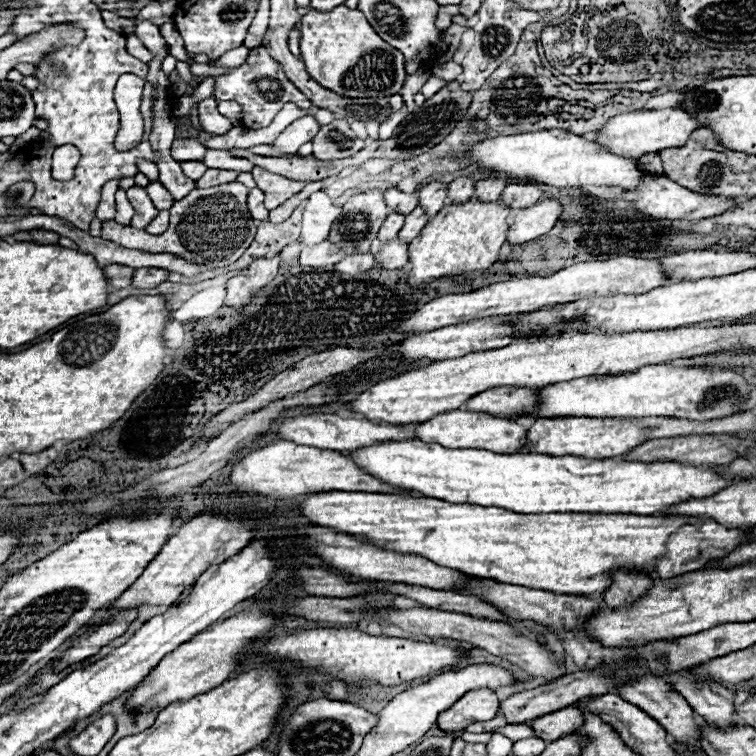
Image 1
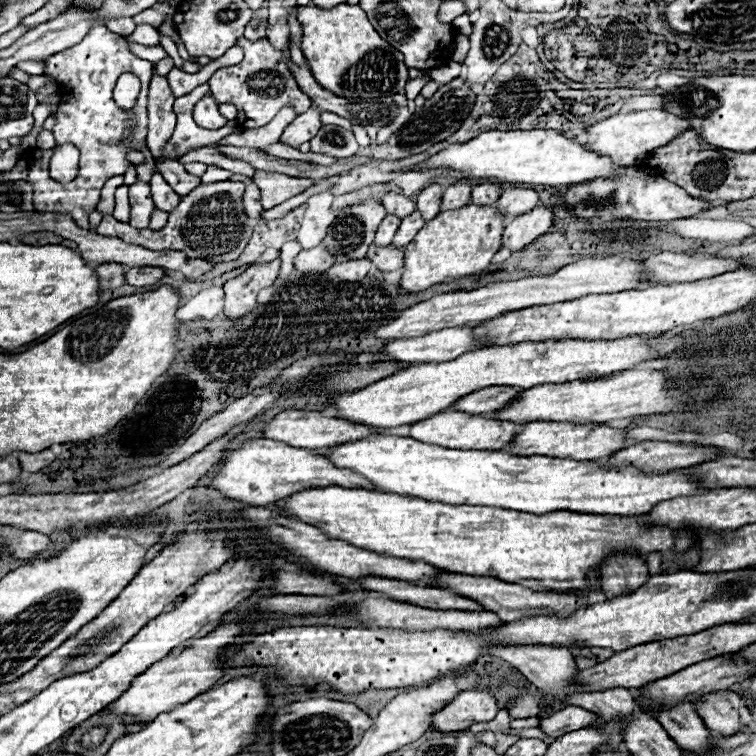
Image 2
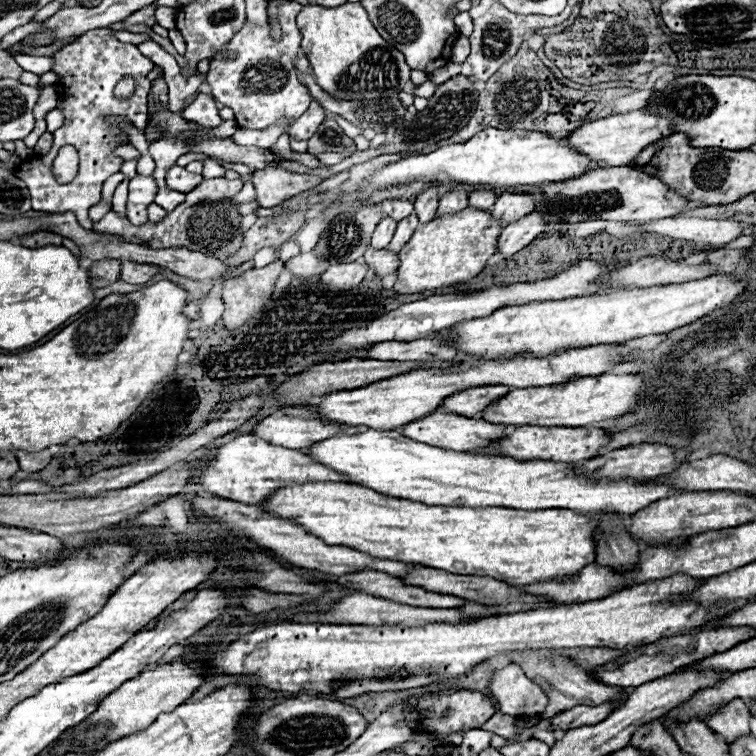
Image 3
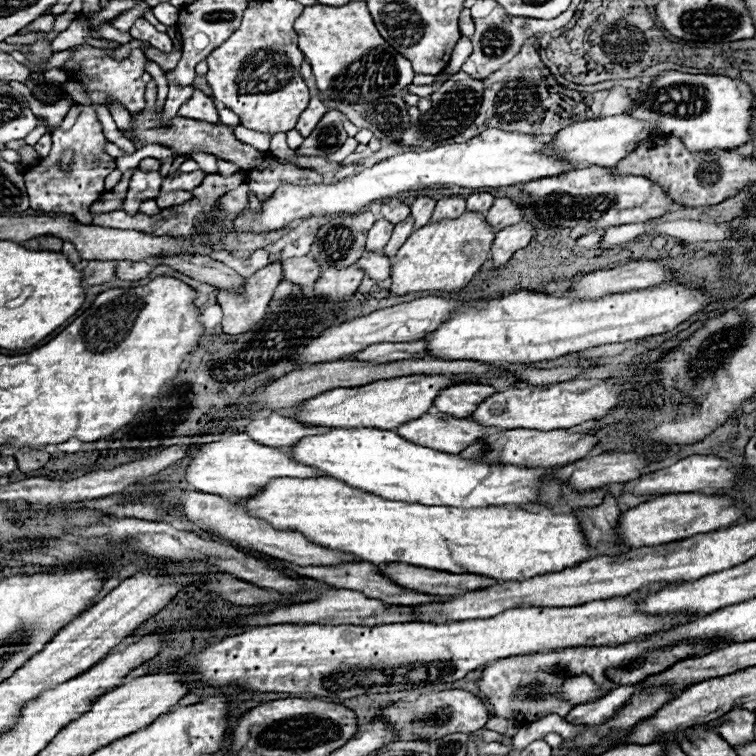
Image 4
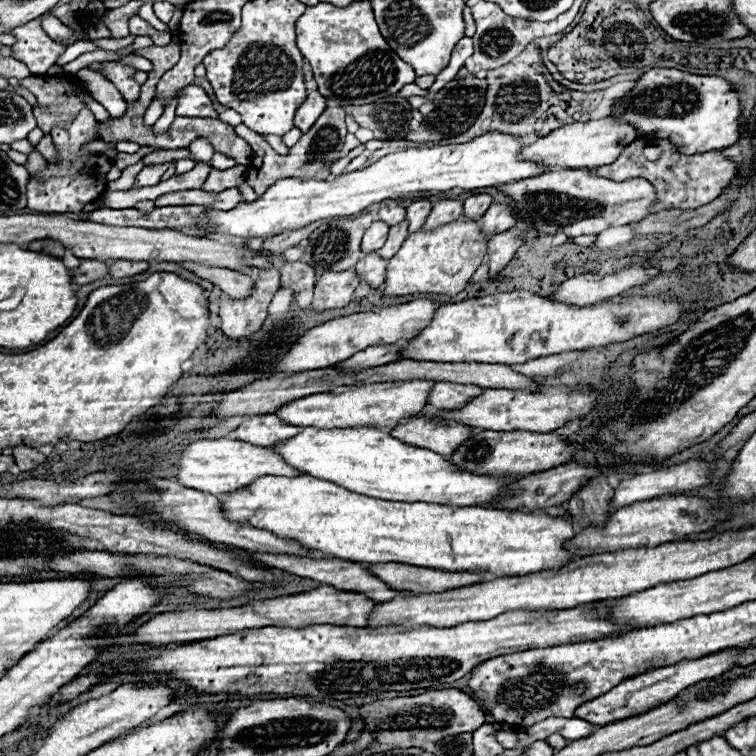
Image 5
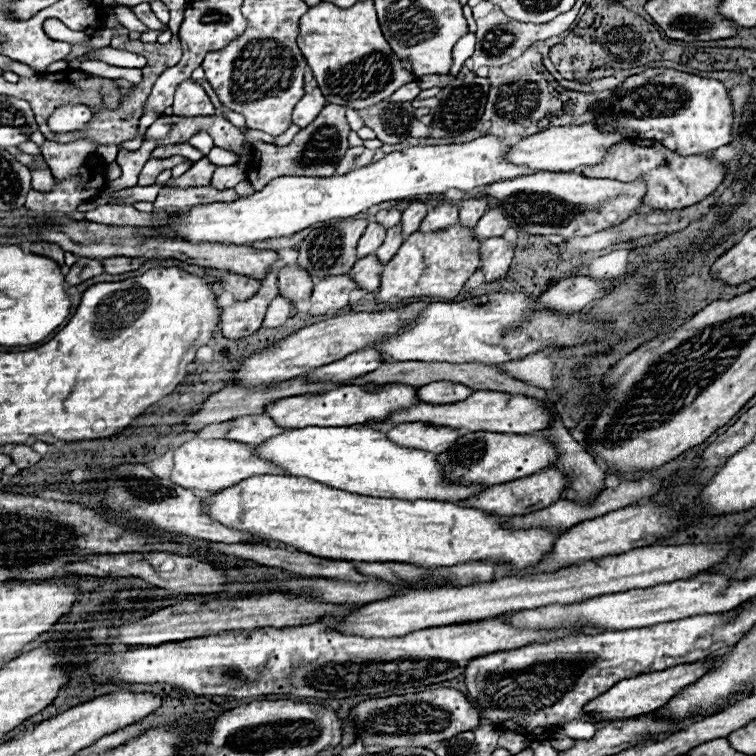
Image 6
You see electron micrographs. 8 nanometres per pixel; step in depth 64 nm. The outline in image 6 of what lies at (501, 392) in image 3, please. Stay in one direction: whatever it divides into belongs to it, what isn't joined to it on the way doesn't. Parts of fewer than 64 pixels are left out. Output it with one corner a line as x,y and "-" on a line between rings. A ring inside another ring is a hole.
430,382
422,386
418,392
420,400
428,404
456,404
472,394
474,394
472,388
454,382

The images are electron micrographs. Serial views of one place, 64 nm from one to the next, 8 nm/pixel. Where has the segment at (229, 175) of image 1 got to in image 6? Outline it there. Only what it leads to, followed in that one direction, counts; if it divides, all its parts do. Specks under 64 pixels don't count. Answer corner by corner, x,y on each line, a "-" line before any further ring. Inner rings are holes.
198,132
196,136
192,136
192,140
190,140
190,144
194,146
194,148
198,148
204,156
208,156
208,152
212,150
212,138
206,134
206,132

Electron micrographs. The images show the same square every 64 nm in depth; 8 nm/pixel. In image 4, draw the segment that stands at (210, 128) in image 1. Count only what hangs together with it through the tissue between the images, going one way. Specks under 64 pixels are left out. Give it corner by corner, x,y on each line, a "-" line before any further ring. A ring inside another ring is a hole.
196,90
192,100
188,100
178,116
184,116
184,118
192,118
192,120
202,120
202,122
210,122
210,124
218,124
218,110
212,102
210,96
206,96
204,92

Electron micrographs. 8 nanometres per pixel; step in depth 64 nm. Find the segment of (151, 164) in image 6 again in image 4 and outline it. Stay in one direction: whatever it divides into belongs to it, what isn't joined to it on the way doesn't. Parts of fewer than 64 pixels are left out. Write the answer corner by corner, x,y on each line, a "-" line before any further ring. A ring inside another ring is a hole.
136,170
136,174
132,174
132,180
130,180
130,188
128,188
128,194
126,194
126,200
124,200
124,210
130,216
138,214
140,204
144,200
150,200
150,198
158,196
160,182
162,182
162,178
160,178
158,172

